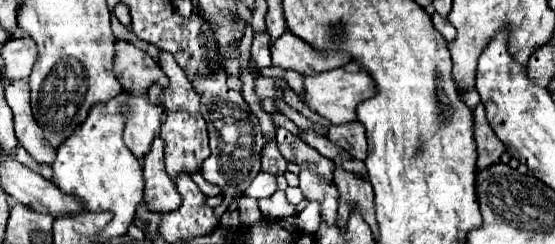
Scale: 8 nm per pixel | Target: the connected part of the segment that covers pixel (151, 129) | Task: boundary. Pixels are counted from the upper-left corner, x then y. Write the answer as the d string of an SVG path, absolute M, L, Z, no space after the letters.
M148 92L128 94L130 100L122 108L126 120L124 144L132 150L136 158L148 152L148 146L156 134L160 134L160 122L164 122L164 106L150 102Z

